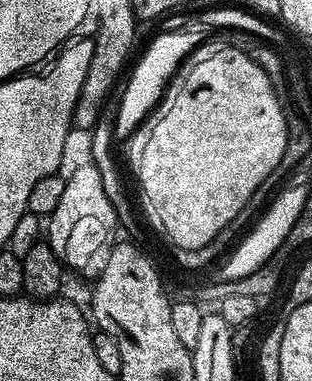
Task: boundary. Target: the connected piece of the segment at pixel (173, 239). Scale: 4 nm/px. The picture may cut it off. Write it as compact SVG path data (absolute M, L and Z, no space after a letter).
M209 41L199 45L178 66L177 73L170 78L170 83L161 101L155 105L154 112L145 122L146 134L142 137L142 150L138 153L138 185L142 188L143 199L146 200L146 213L162 228L163 235L170 240L169 244L176 248L196 249L204 247L206 243L211 243L220 231L233 223L236 215L240 215L241 209L250 204L253 193L272 175L272 171L280 163L286 149L287 133L282 111L283 102L274 94L273 83L268 79L266 72L256 63L252 63L249 52L245 48L237 49L236 46L229 45L226 41Z

